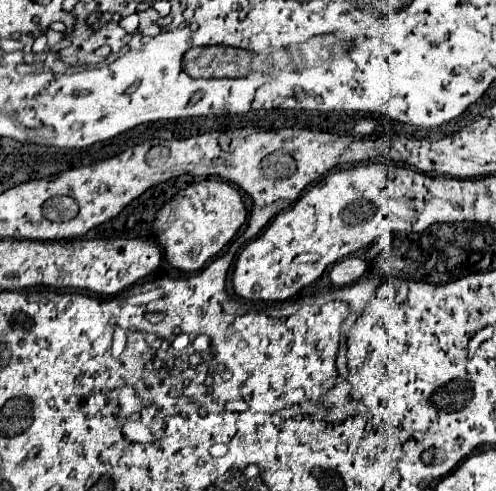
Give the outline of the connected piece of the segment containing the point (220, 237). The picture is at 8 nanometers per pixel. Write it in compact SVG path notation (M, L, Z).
M204 179L174 195L158 213L154 221L156 241L164 247L166 261L180 271L200 271L212 257L216 257L238 233L246 221L246 205L240 191L218 179Z

